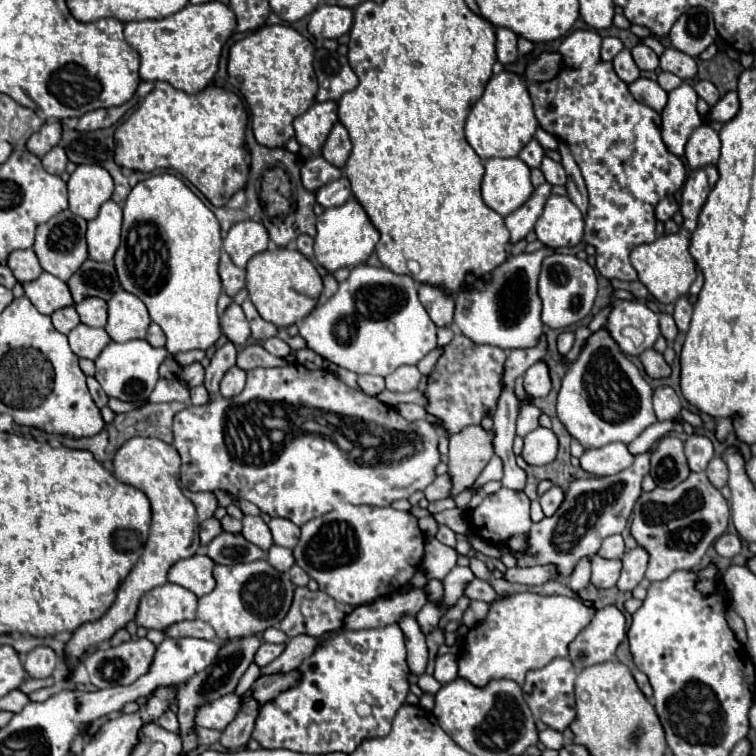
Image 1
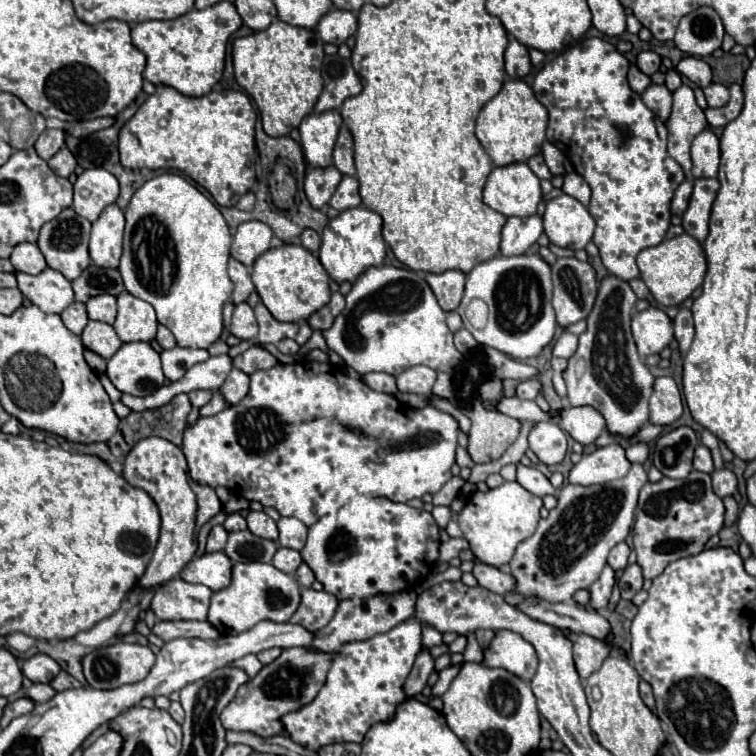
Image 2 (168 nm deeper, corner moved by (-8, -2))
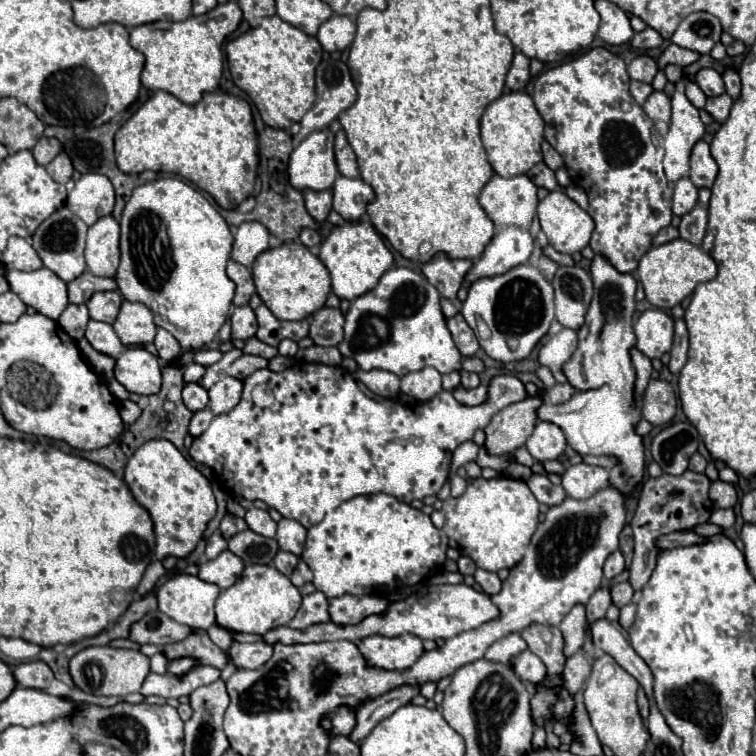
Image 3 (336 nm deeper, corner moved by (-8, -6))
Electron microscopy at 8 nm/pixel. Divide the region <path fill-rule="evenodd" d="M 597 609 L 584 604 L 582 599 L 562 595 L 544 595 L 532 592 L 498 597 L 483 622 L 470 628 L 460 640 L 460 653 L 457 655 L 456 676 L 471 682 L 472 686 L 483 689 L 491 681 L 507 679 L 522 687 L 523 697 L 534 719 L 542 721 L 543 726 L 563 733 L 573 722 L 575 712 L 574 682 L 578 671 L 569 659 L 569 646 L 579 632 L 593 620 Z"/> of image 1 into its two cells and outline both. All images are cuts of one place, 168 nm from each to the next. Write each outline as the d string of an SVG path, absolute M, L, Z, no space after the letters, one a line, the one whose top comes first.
M532 592L498 597L483 622L470 628L460 640L456 676L483 689L491 681L507 679L520 687L530 670L543 668L556 658L569 659L569 646L593 620L597 609L582 599Z
M556 658L543 668L530 670L524 679L522 692L525 702L533 713L534 719L542 721L543 726L563 733L573 722L575 712L574 682L578 671L568 658Z

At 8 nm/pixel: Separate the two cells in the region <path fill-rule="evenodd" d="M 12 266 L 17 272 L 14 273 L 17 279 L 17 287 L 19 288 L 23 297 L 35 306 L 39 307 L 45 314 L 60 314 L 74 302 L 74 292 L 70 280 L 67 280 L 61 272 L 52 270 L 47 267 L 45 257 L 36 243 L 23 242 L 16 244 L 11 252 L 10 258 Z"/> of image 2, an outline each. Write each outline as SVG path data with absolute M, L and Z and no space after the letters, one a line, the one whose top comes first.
M32 242L16 244L8 259L11 260L11 264L17 272L36 275L48 268L43 253L37 244Z
M48 267L36 275L15 272L14 276L23 297L45 314L61 315L61 312L74 302L71 281L57 270Z

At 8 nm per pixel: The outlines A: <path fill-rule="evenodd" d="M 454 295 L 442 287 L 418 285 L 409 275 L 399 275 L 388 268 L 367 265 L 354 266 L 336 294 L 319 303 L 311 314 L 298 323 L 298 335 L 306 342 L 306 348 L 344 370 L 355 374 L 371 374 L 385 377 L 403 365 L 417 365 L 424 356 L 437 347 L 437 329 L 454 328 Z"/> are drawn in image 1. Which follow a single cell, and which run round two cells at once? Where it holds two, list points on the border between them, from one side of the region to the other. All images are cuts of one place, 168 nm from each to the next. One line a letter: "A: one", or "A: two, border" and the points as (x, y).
A: two, border (418, 285), (417, 297), (428, 317), (437, 328)

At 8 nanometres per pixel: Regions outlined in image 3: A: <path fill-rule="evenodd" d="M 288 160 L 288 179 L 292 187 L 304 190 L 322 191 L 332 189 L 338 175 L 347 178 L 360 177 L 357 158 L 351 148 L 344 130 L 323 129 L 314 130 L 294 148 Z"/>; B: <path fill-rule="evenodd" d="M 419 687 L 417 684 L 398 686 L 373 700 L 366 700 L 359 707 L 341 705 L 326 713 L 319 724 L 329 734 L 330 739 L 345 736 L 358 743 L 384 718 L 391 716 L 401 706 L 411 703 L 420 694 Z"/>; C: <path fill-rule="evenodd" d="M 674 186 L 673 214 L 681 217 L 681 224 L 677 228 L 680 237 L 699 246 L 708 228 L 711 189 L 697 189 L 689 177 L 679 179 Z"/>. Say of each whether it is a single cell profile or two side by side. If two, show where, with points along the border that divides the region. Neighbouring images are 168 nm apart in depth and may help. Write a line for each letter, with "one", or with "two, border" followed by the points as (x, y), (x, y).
A: two, border (335, 130), (333, 155), (339, 174)
B: two, border (356, 707), (355, 723), (349, 736)
C: two, border (699, 189), (696, 202), (682, 217)

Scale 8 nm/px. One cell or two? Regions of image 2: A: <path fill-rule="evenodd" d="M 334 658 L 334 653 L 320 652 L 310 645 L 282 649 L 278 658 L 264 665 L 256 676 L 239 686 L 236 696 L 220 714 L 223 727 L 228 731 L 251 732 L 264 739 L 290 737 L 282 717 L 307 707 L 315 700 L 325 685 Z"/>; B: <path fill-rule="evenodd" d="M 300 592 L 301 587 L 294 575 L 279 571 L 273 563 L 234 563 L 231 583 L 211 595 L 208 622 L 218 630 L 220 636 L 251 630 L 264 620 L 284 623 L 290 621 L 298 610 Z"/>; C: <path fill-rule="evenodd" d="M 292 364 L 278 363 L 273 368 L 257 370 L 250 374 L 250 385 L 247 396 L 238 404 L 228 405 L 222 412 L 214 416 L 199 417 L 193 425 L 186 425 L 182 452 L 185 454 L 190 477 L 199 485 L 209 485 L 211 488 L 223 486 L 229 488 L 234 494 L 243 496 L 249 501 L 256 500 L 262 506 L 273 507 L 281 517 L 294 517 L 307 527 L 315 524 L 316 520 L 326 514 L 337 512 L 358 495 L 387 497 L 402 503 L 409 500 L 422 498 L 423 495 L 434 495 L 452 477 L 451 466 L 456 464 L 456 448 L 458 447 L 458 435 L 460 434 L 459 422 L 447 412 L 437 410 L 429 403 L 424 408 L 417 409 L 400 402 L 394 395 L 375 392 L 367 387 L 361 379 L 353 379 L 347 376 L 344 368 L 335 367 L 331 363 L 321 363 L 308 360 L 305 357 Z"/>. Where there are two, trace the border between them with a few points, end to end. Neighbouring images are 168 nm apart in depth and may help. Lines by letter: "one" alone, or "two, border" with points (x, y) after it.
A: one
B: one
C: one

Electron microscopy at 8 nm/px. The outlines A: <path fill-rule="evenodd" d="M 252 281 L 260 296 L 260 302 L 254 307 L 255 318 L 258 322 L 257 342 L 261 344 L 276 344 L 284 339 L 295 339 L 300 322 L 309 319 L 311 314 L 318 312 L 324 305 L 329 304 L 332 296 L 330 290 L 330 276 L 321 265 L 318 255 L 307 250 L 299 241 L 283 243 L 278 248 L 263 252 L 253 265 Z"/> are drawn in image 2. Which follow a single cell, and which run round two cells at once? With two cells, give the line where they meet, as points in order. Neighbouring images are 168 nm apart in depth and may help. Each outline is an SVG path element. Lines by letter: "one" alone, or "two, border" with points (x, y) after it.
A: two, border (260, 302), (276, 319), (299, 323)

